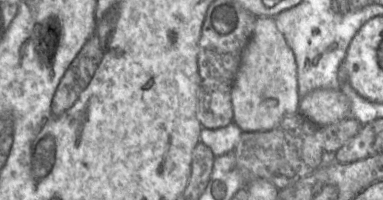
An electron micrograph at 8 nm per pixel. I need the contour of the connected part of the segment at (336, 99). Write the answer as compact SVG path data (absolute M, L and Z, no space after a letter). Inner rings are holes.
M315 89L301 98L299 112L319 127L324 127L345 119L350 115L350 103L341 90Z

